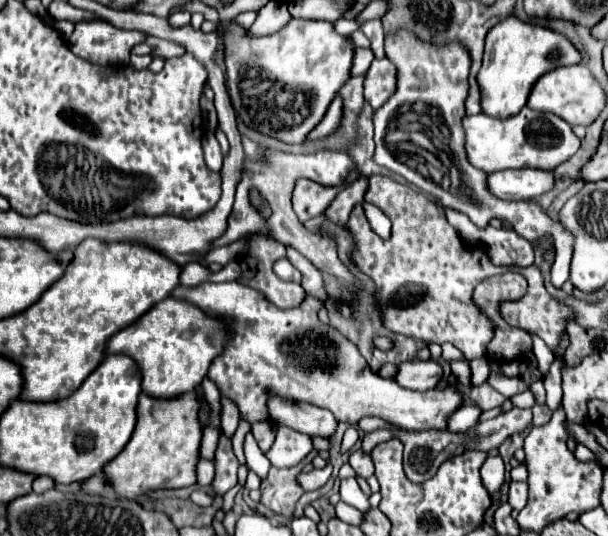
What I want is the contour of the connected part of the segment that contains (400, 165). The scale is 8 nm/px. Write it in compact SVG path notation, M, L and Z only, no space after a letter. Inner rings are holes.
M398 28L396 32L386 36L384 42L386 58L396 64L396 92L390 96L390 100L374 112L374 162L380 166L404 176L410 184L420 188L422 192L438 198L446 208L454 208L464 212L478 228L486 228L492 218L500 218L512 224L514 232L522 236L528 242L538 240L540 236L548 234L554 238L556 248L556 260L552 266L552 284L560 288L566 282L566 274L570 272L570 256L574 254L574 236L558 224L558 220L548 218L544 208L534 200L498 200L496 196L490 196L490 188L486 188L486 172L474 168L470 160L466 160L466 148L464 148L464 132L462 132L462 120L466 116L466 98L468 98L468 74L470 74L470 52L466 46L458 42L450 42L444 46L438 46L434 42L426 42L420 36L414 36L408 28Z

